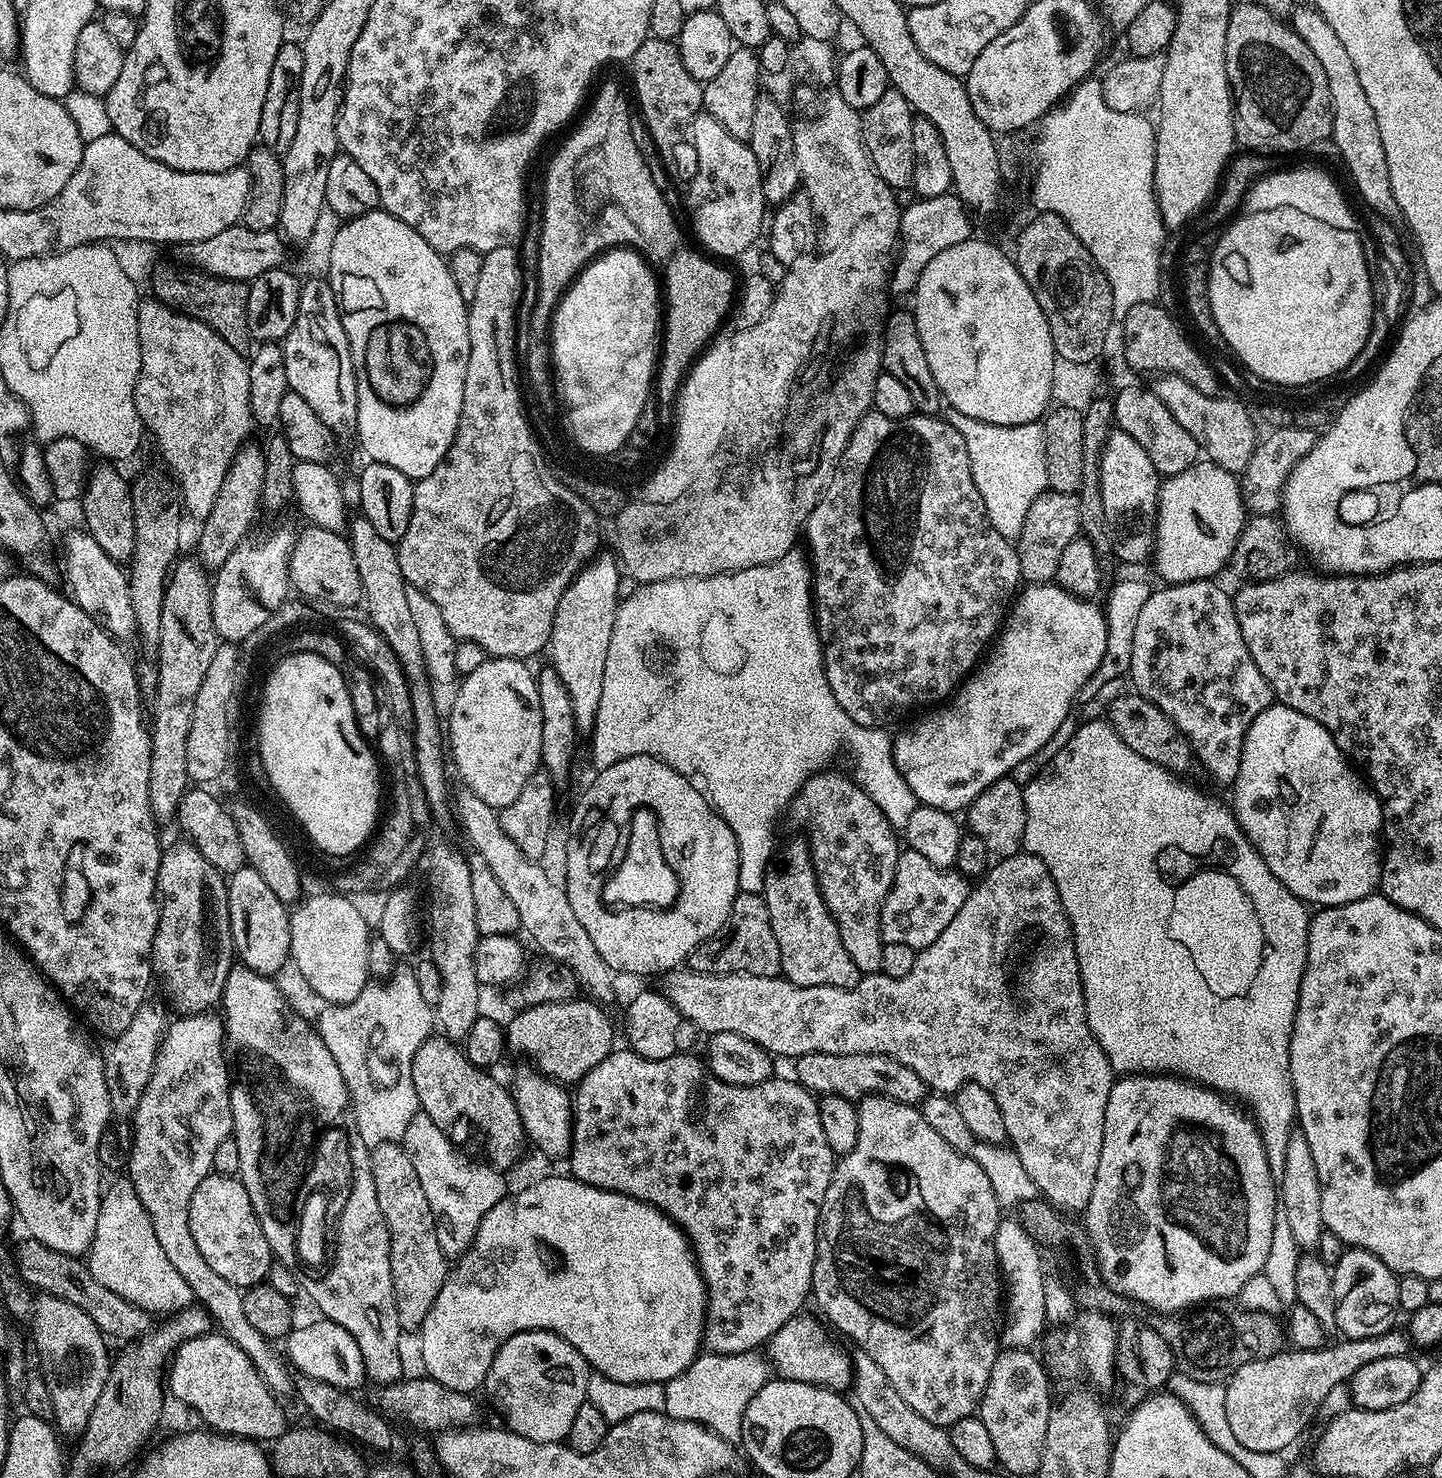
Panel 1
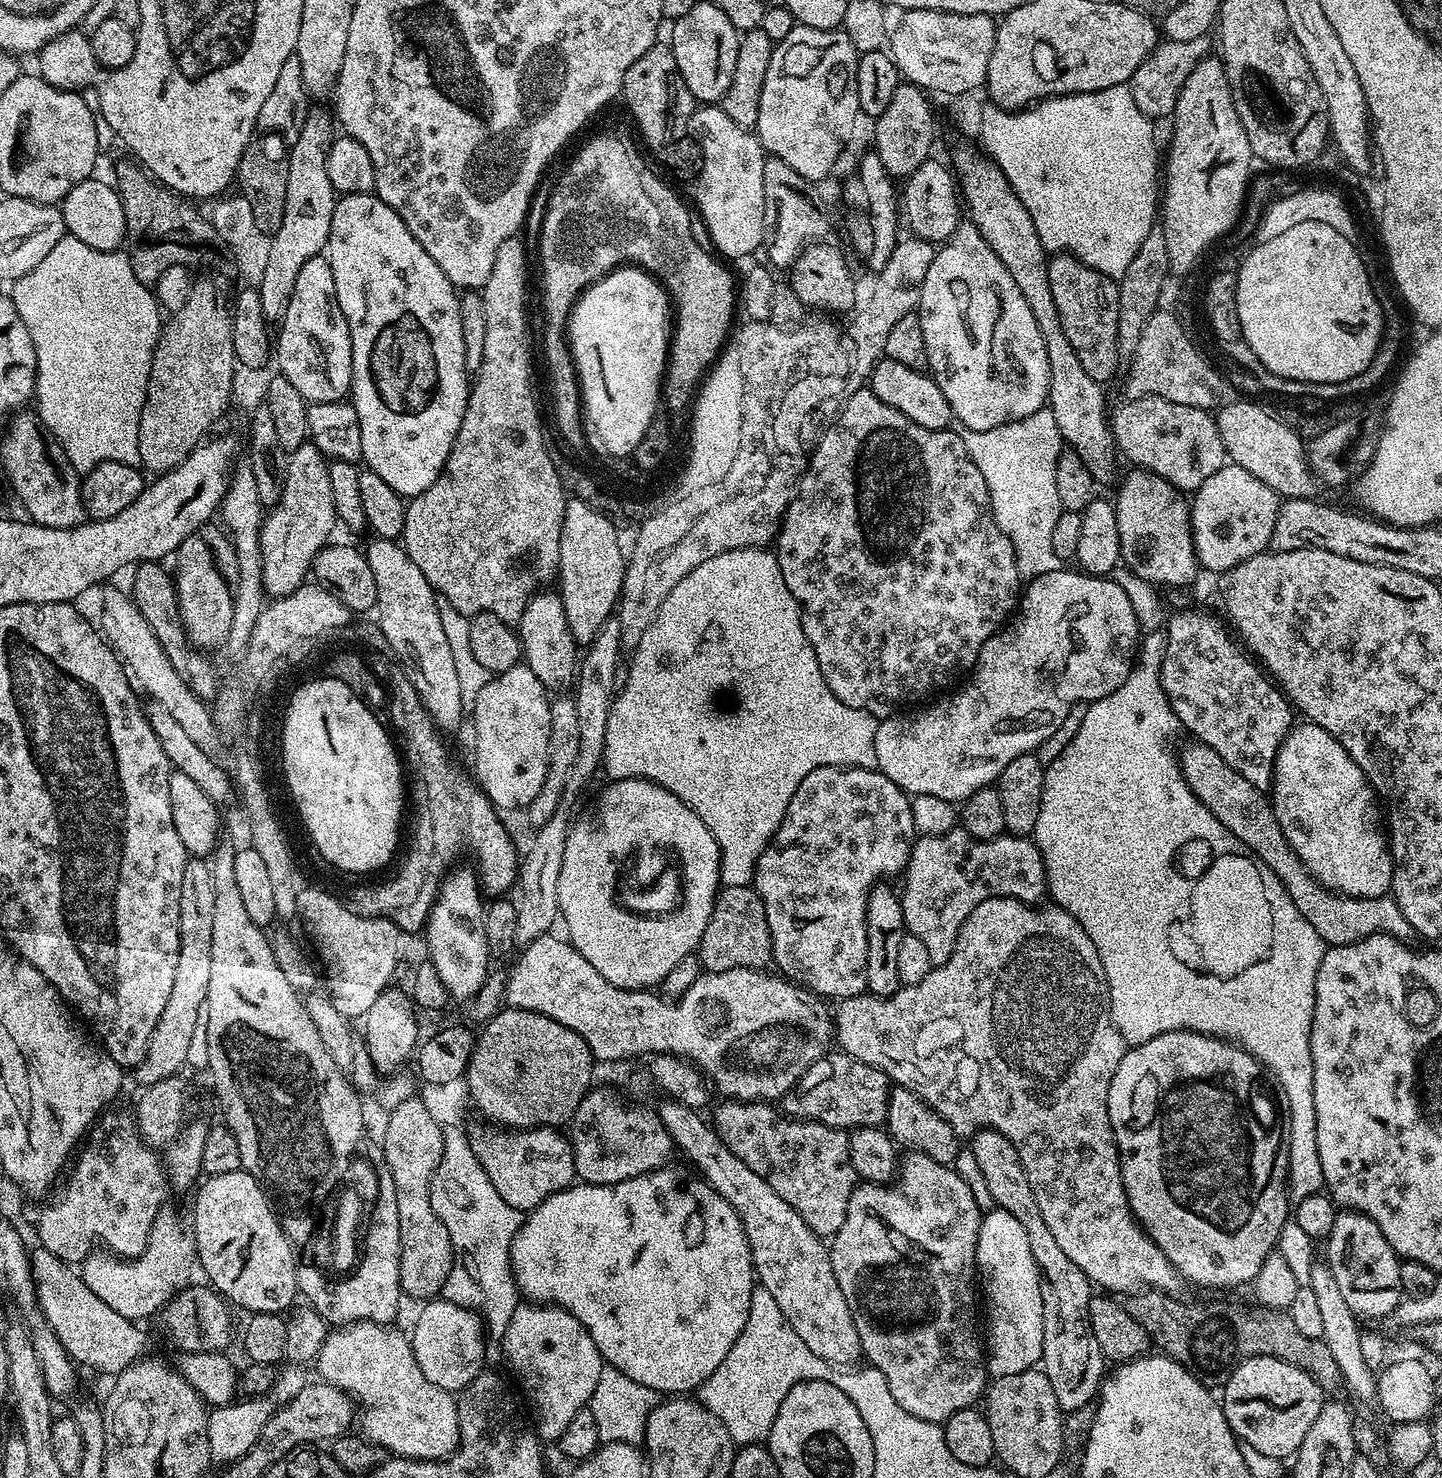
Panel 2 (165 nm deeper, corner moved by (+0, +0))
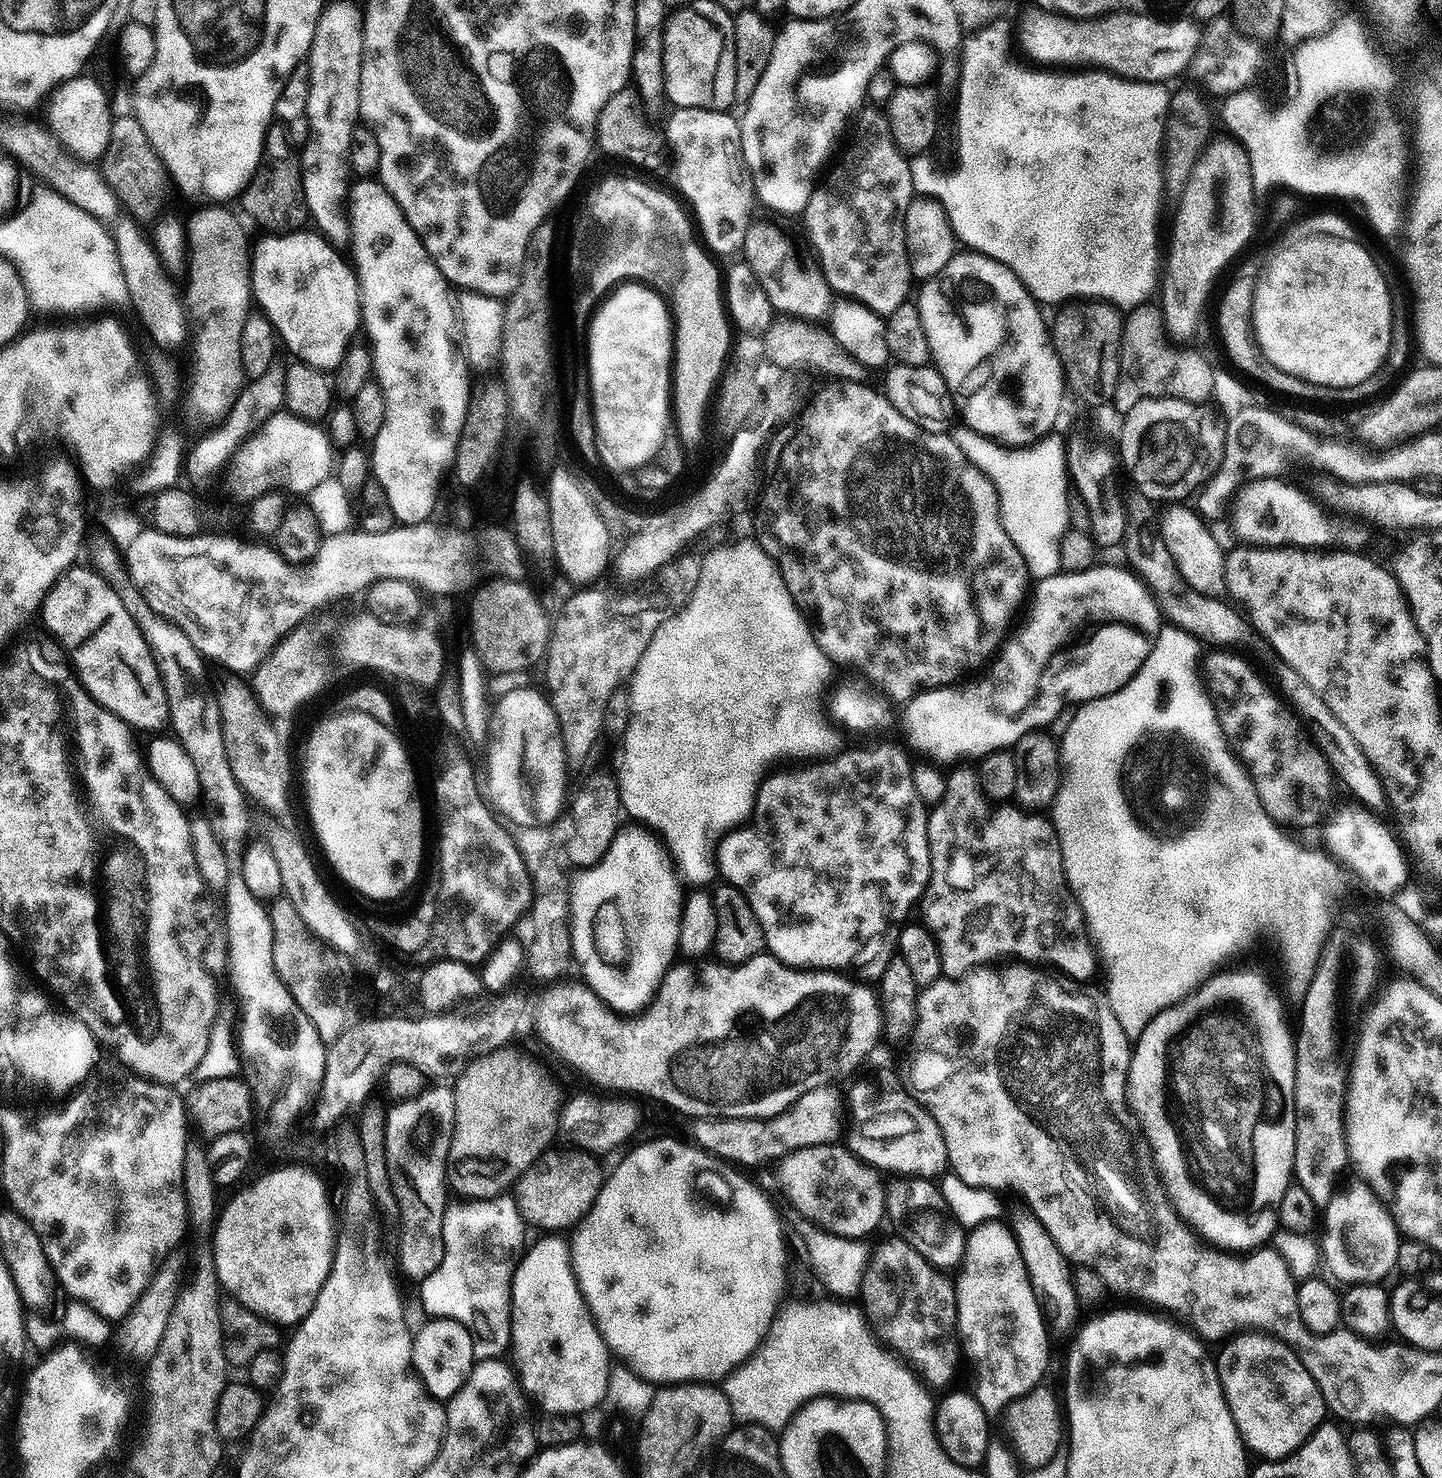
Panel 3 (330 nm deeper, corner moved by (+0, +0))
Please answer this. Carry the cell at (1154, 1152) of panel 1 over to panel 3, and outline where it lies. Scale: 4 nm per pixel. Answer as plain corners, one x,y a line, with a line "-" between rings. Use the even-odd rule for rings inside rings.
1220,970
1208,977
1192,995
1187,996
1185,1000
1179,1000
1176,1004
1171,1004
1166,1010
1162,1010
1142,1030
1140,1036
1135,1037
1132,1050
1132,1061
1128,1067
1128,1109
1140,1123
1140,1130
1148,1142
1148,1149
1152,1152
1152,1163
1156,1165
1156,1172
1160,1176
1160,1182
1164,1186
1164,1192
1172,1204
1173,1210
1180,1215
1180,1219
1200,1237
1201,1240
1221,1249
1227,1250
1233,1254
1247,1254
1261,1246
1267,1245
1272,1239
1272,1235
1278,1230
1278,1209
1282,1202
1282,1194
1286,1194
1289,1184
1293,1183
1294,1173
1294,1130
1296,1129
1296,1107
1294,1106
1294,1066
1296,1065
1296,1042
1293,1029
1288,1029
1288,1020
1284,1017
1284,1008
1280,1005
1280,1000
1276,997
1276,992
1259,976
1256,972
1228,972
1229,970
-
1252,1000
1256,1003
1256,1032
1248,1023
1252,1020

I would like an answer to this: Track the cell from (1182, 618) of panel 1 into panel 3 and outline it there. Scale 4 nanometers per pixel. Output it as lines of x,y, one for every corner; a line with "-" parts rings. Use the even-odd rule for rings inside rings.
1212,650
1202,660
1202,684
1216,708
1216,717
1222,726
1222,734
1228,739
1236,757
1243,764
1248,776
1258,790
1258,798
1270,814
1270,818
1281,826
1308,828
1311,824
1319,825
1325,815
1324,807
1328,804
1328,795
1334,785
1334,773
1324,761
1324,755
1312,743
1307,731
1296,718
1283,699
1271,687
1264,685
1264,680
1232,650

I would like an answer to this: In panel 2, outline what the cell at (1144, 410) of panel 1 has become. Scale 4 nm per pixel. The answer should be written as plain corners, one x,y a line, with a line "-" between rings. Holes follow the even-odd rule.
1143,396
1137,400
1125,399
1120,409
1113,411
1110,416
1112,436
1116,439
1119,455
1124,456
1137,469
1153,472
1185,494
1195,493
1197,488
1210,478
1210,474
1218,474
1218,470
1226,463
1226,453
1222,446
1222,434
1218,434
1215,415
1211,411
1182,406
1178,402
1170,402
1157,396

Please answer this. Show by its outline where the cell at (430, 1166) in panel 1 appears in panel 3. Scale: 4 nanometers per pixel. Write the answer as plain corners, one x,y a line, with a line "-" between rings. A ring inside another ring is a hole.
512,1194
489,1200
460,1198
455,1202
457,1204
449,1203
445,1207
442,1218
444,1257
434,1274
419,1281
418,1299
429,1317
457,1320
468,1327
468,1333
473,1338
472,1355
476,1360
495,1360
503,1357
512,1343
512,1279
526,1251
526,1225
516,1205
516,1197

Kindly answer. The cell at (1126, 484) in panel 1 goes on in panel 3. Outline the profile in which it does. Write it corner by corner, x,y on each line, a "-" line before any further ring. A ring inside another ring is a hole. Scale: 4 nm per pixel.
1172,502
1165,508
1168,509
1159,513
1158,527
1166,550
1170,550
1170,558
1174,558
1174,566
1178,566
1178,574
1182,574
1182,578
1186,578
1186,582
1191,588
1198,590
1198,594
1223,597
1228,590
1224,577
1226,552
1225,549
1220,549
1215,534
1208,529
1211,527
1195,507
1187,503

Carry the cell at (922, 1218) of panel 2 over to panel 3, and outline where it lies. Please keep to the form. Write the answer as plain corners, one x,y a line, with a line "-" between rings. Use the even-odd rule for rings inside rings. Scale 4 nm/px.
893,1238
871,1249
858,1295
864,1319
880,1344
907,1364
932,1390
947,1389
947,1384
956,1376
956,1367
962,1361
962,1348
956,1331
956,1286
944,1276
947,1275
926,1262
926,1258
922,1258
922,1254
918,1254
918,1250
910,1247
905,1240

